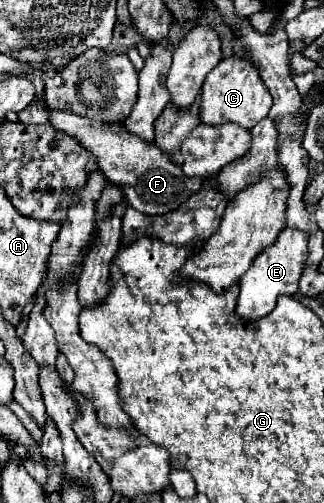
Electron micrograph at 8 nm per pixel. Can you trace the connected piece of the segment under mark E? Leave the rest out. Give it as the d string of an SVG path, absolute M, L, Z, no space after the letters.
M283 228L281 234L277 236L275 244L271 244L269 248L265 248L259 258L255 258L255 262L251 264L251 268L245 272L245 276L239 280L239 300L235 306L235 312L243 318L243 320L259 320L263 316L267 316L273 308L279 296L283 294L297 294L299 290L299 278L303 272L303 266L307 262L307 232L301 230L291 230L291 228Z

